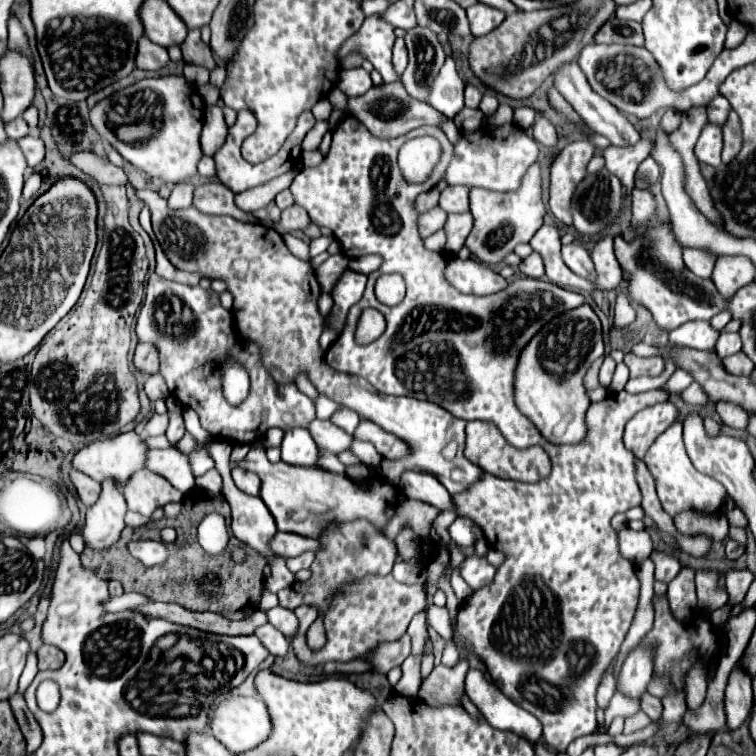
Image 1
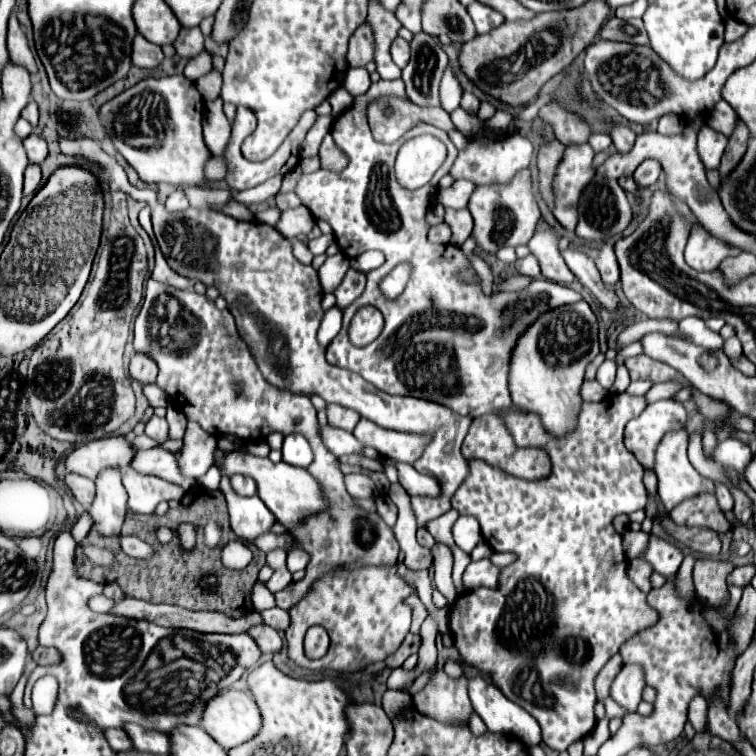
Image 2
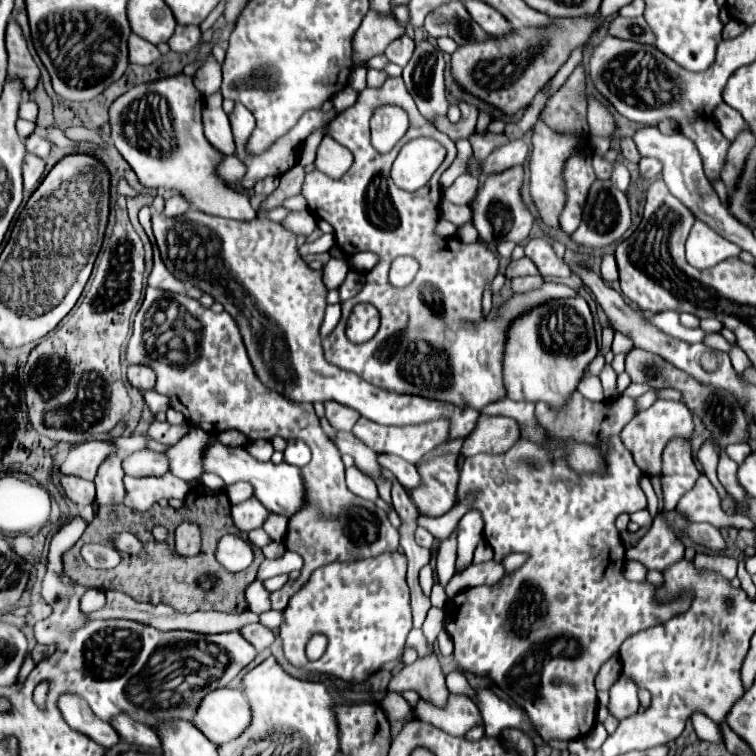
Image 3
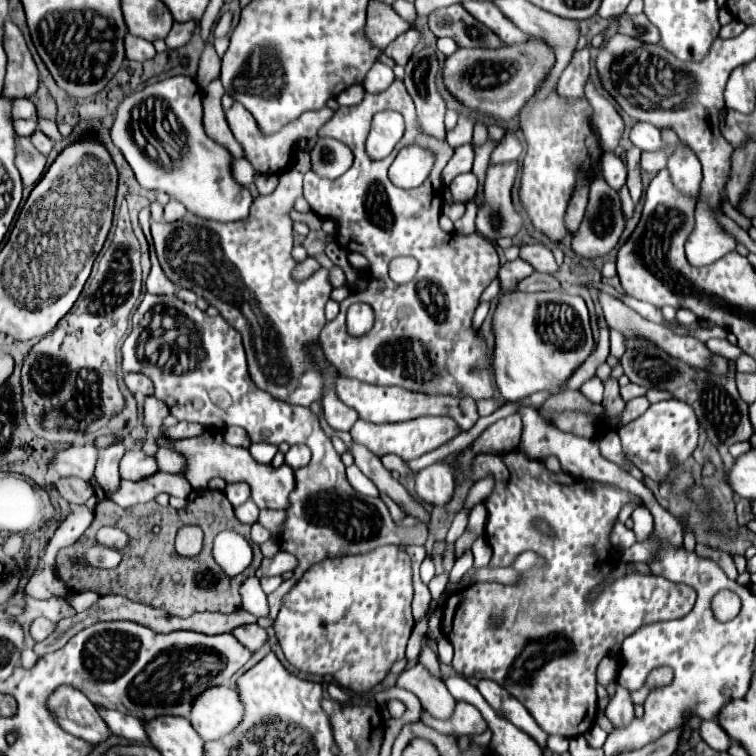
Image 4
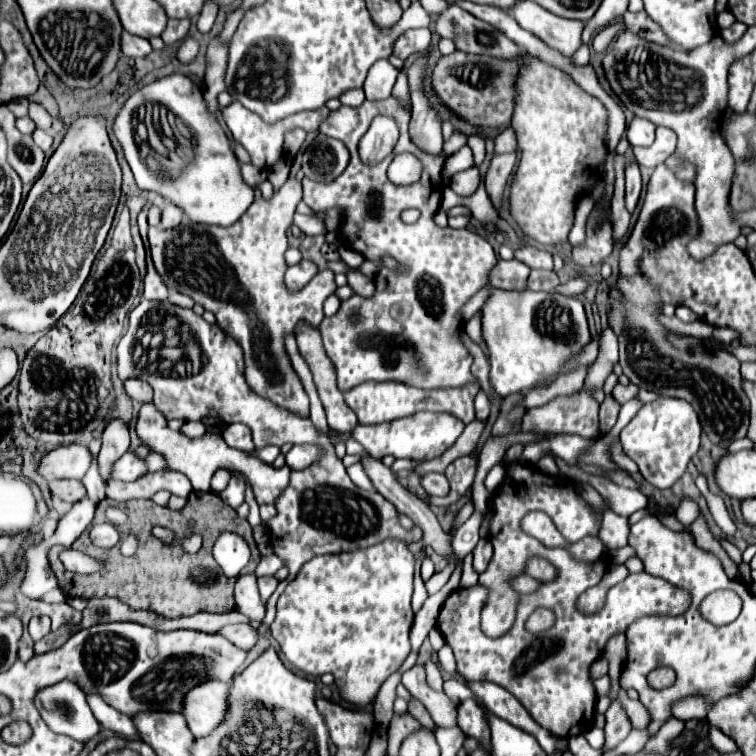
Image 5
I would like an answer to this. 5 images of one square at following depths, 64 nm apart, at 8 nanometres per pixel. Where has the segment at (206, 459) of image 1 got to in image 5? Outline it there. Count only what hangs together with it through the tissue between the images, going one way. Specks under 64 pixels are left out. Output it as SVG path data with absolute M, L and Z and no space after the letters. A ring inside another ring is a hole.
M155 452L149 453L144 458L144 461L148 467L148 472L156 472L168 468L168 466L166 466L166 461L164 460L164 458L162 458L162 456L156 454Z

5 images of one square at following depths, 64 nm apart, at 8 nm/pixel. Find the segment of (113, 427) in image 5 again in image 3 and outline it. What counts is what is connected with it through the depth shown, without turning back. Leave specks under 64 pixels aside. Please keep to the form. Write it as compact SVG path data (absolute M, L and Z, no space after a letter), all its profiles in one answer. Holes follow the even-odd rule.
M118 452L110 454L98 468L96 474L96 504L120 504L124 496L124 472L122 472L122 456Z

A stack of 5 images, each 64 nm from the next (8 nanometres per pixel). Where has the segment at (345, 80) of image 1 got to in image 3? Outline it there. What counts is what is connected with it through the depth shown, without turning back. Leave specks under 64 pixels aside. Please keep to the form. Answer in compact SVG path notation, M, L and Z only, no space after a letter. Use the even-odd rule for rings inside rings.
M356 68L352 72L352 78L350 78L350 86L356 88L358 92L362 92L366 88L366 68Z

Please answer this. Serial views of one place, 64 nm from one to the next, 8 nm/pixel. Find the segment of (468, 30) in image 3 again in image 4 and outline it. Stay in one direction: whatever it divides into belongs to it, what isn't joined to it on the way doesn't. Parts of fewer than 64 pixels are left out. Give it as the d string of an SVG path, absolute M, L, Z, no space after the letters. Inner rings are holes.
M460 4L438 8L430 16L430 30L442 38L454 38L460 48L502 48L506 46L490 28L468 14Z

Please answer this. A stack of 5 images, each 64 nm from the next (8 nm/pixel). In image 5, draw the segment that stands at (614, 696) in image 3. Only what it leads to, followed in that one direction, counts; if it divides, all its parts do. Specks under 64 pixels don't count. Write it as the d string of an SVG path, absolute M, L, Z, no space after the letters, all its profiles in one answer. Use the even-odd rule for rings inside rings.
M612 702L610 708L606 710L606 726L604 726L604 746L602 746L602 754L608 754L610 750L614 750L630 732L630 722L624 714L624 710L620 708L618 702Z

